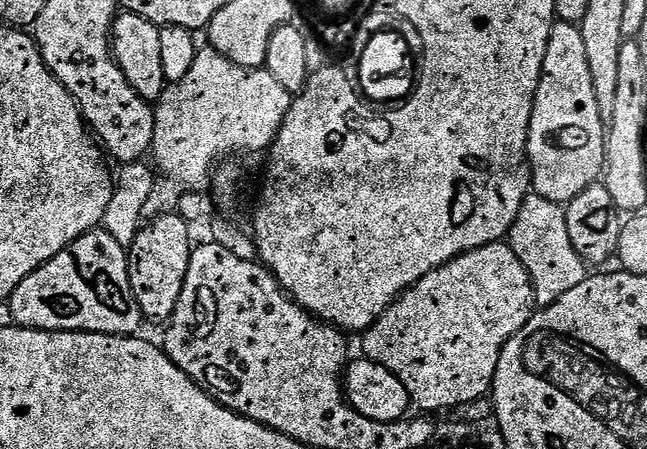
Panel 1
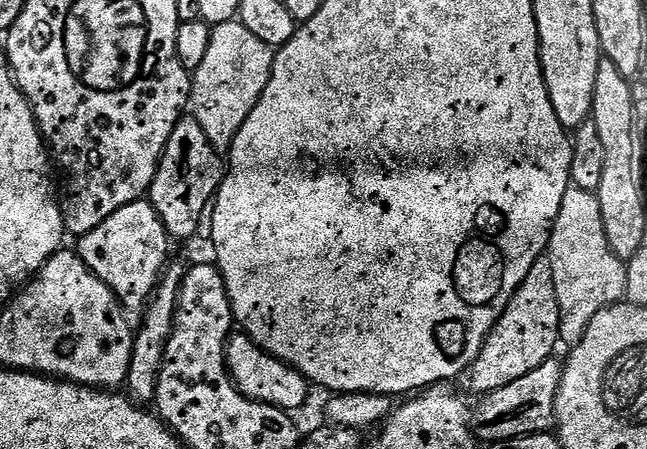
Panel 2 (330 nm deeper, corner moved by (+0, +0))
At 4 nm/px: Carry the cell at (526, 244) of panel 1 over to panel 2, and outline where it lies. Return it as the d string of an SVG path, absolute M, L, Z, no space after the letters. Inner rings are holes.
M570 186L562 198L562 210L552 227L546 258L554 270L554 294L558 294L560 311L560 344L571 346L582 342L586 326L594 322L594 314L625 299L626 264L610 250L606 226L602 222L600 197L591 190Z

